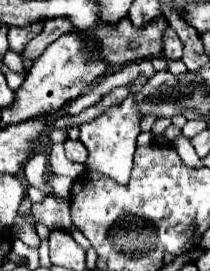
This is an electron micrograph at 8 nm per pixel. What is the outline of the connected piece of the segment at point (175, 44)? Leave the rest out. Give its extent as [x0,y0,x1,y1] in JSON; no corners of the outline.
[163,29,183,61]

